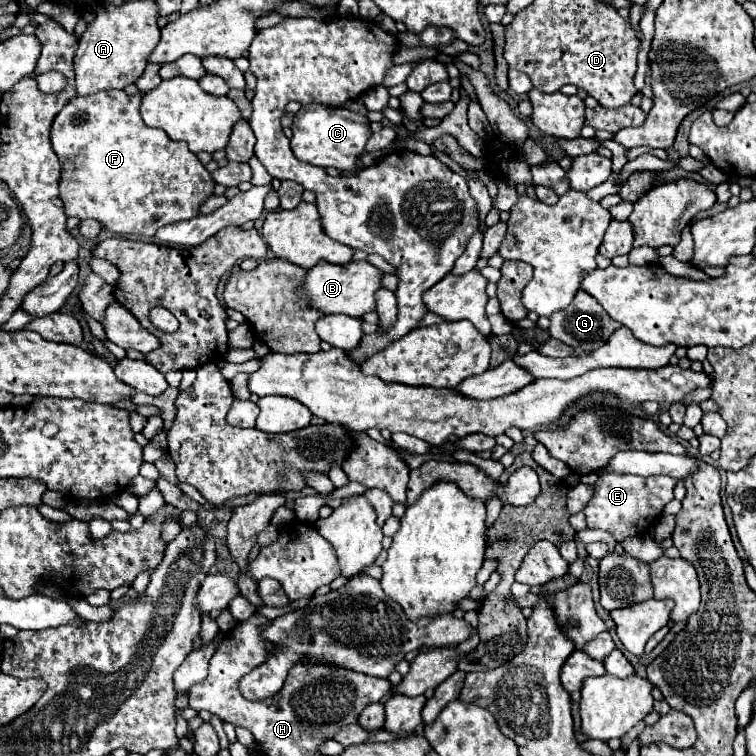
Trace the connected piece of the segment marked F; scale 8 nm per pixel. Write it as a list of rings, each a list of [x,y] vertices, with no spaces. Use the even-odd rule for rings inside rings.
[[[98,91],[72,101],[56,115],[52,123],[52,147],[62,163],[60,199],[68,217],[92,217],[102,229],[116,235],[152,237],[160,227],[200,215],[200,203],[214,195],[216,181],[198,161],[186,143],[176,143],[160,129],[150,129],[140,117],[140,101],[126,91]]]

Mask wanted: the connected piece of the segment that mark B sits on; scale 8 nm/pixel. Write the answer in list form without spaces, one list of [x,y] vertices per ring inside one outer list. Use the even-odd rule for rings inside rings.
[[[326,261],[316,263],[308,269],[298,293],[302,299],[308,299],[308,305],[320,309],[322,313],[344,313],[350,317],[362,317],[368,311],[374,311],[374,293],[382,287],[380,271],[368,261],[350,261],[348,265],[332,265]]]

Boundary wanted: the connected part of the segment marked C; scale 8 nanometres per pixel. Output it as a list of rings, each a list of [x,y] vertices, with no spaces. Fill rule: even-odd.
[[[304,105],[292,125],[290,147],[300,161],[318,167],[336,167],[340,171],[350,171],[356,167],[358,157],[364,153],[366,143],[372,135],[370,121],[364,115],[358,115],[342,107],[324,107],[324,105]]]

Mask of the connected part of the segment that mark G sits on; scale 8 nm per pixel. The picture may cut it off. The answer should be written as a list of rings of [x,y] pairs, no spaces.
[[[578,291],[566,309],[550,315],[550,335],[568,347],[592,351],[602,347],[620,327],[586,291]]]

